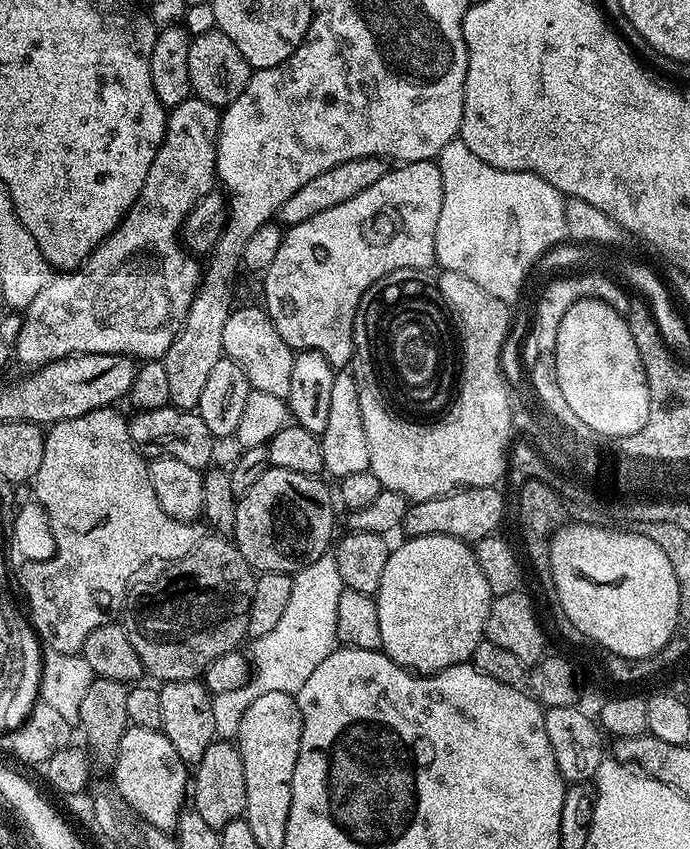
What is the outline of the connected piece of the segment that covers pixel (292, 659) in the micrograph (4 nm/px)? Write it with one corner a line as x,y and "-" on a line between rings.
326,554
318,558
318,562
310,562
301,572
292,576
290,586
290,599
286,610
282,613
278,626
270,630
270,634
262,634
251,641
252,654
250,653
251,672
245,685
238,690
229,693
218,693
212,697
212,709
215,713
225,713
230,718
236,718
242,722
242,714
246,714
246,706
254,702
254,698
262,698
262,694
271,692
299,692
302,686
306,686
306,678
318,670
318,666
331,652
338,647
336,627
338,626
338,604
345,586
342,582
342,574
338,574
338,562
335,555

